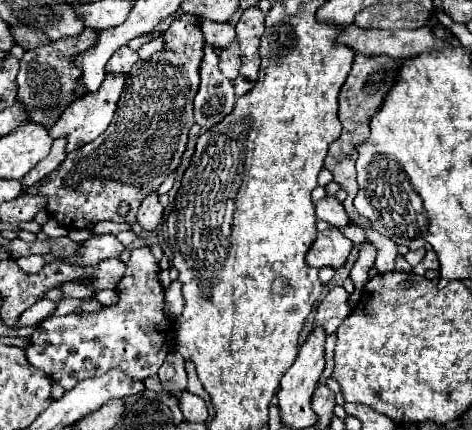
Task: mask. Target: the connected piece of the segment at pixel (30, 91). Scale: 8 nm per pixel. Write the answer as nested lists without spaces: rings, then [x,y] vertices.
[[[83,30],[79,36],[61,38],[47,46],[25,52],[25,56],[21,58],[21,70],[17,74],[17,102],[25,108],[29,122],[51,128],[61,118],[65,108],[69,108],[75,100],[83,98],[77,92],[81,68],[77,68],[73,60],[75,56],[93,48],[93,44],[97,44],[97,30]]]

